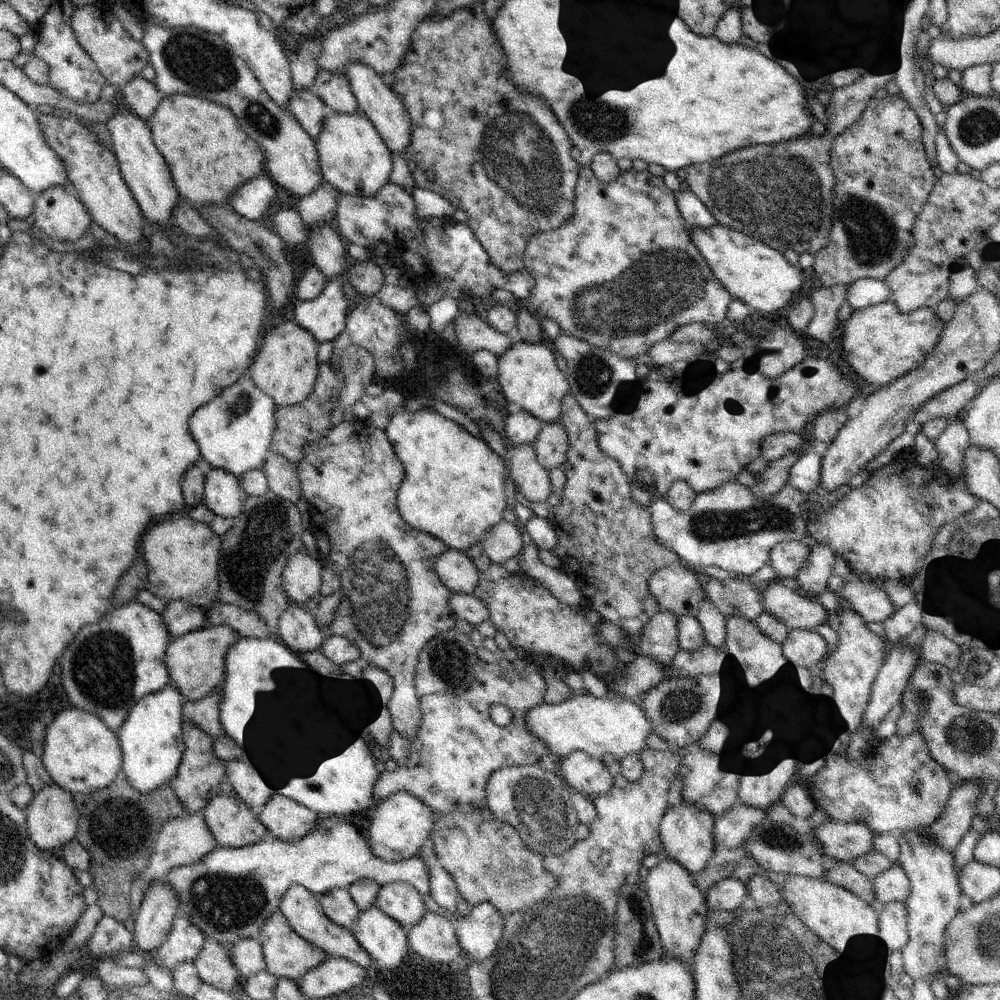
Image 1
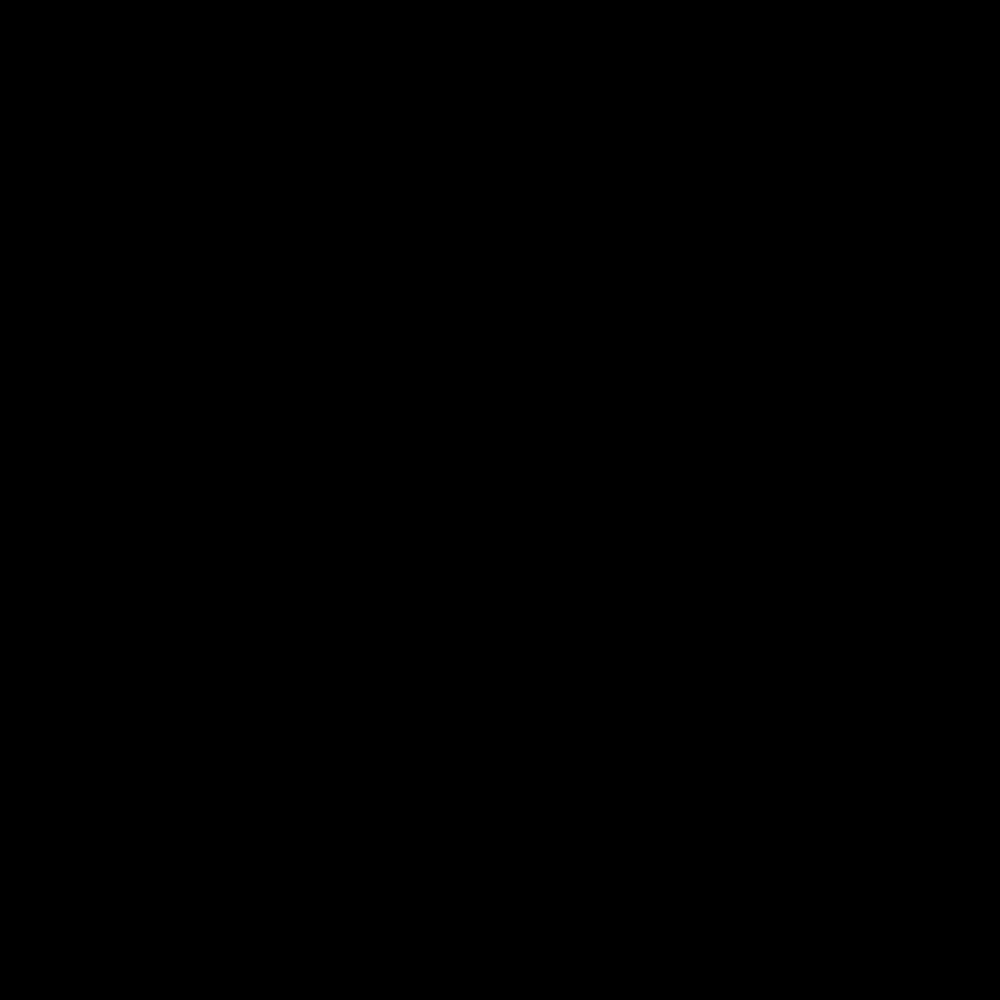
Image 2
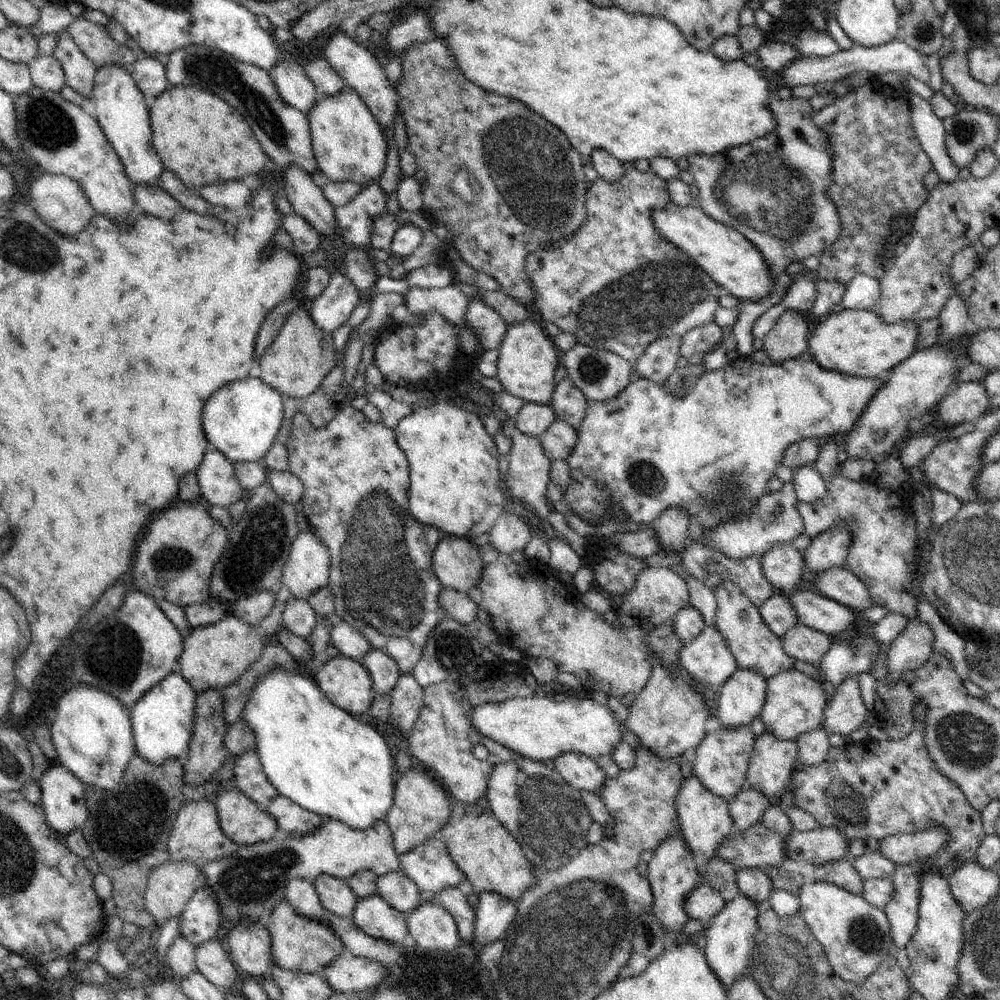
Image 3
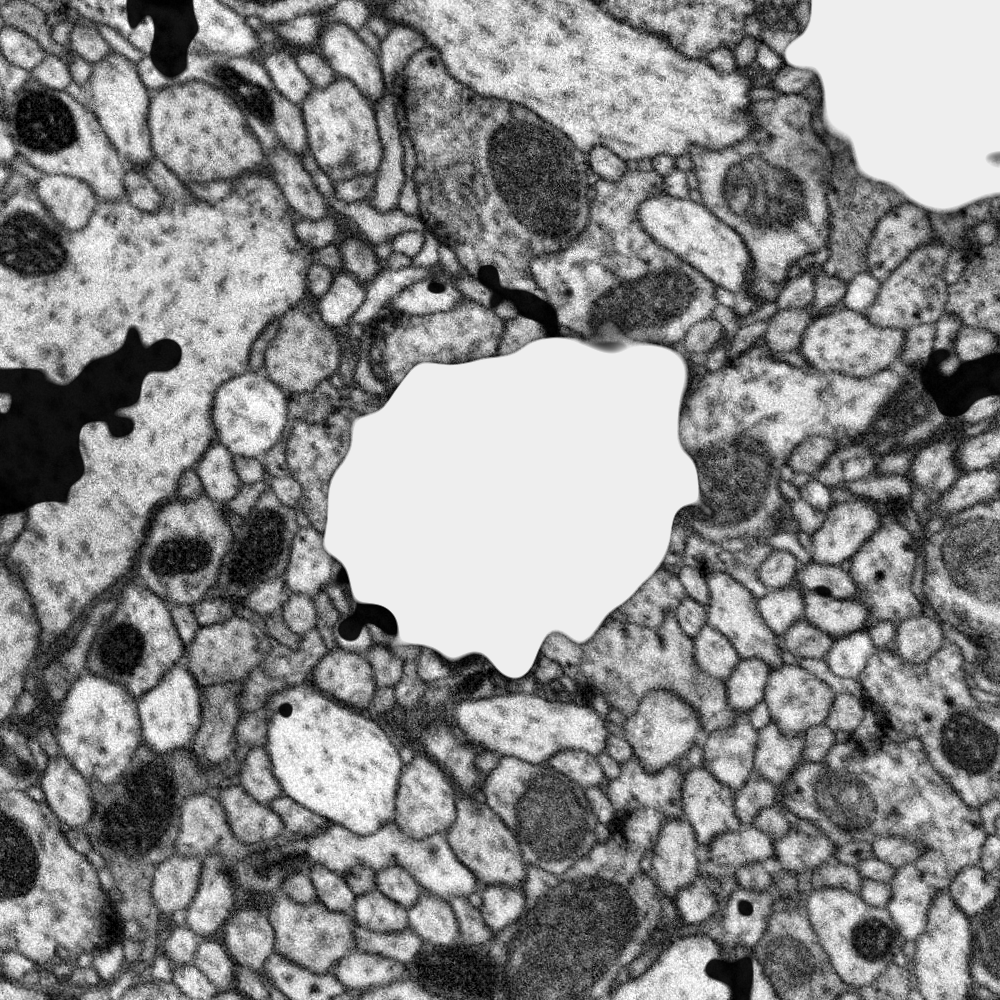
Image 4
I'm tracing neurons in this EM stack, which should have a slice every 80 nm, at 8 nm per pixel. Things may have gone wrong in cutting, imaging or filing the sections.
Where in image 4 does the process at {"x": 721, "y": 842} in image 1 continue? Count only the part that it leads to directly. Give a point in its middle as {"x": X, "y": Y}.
{"x": 759, "y": 793}

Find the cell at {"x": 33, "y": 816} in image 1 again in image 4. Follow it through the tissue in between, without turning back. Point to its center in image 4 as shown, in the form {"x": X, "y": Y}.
{"x": 68, "y": 793}

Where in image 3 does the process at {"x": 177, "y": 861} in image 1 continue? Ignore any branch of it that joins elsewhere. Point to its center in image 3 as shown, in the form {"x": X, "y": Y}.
{"x": 196, "y": 837}

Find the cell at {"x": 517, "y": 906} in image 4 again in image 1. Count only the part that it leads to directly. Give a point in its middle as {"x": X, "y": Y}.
{"x": 479, "y": 932}

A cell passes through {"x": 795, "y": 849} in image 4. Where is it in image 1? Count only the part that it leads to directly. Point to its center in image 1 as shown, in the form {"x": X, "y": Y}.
{"x": 847, "y": 842}

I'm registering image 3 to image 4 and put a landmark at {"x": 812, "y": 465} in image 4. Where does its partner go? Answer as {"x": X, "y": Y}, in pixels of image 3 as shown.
{"x": 812, "y": 465}

